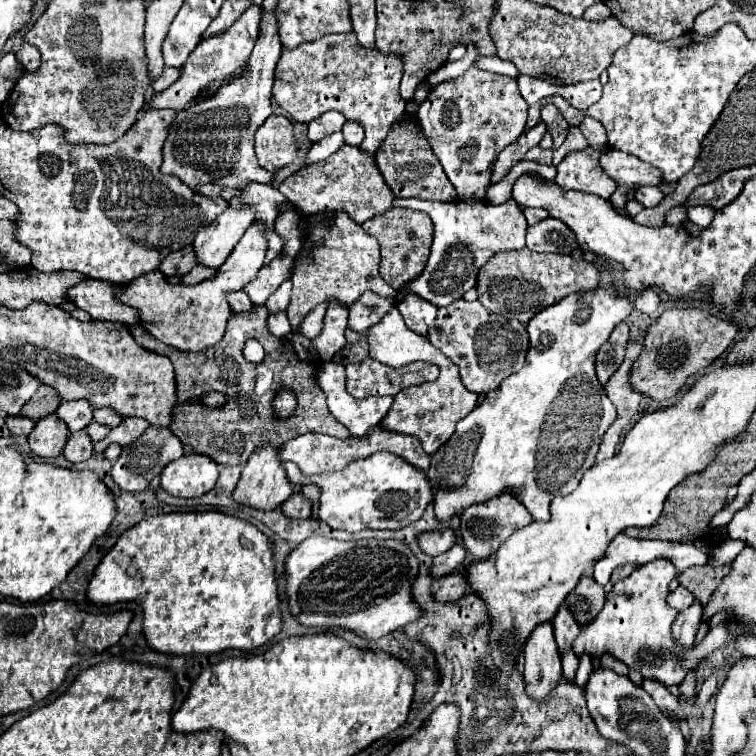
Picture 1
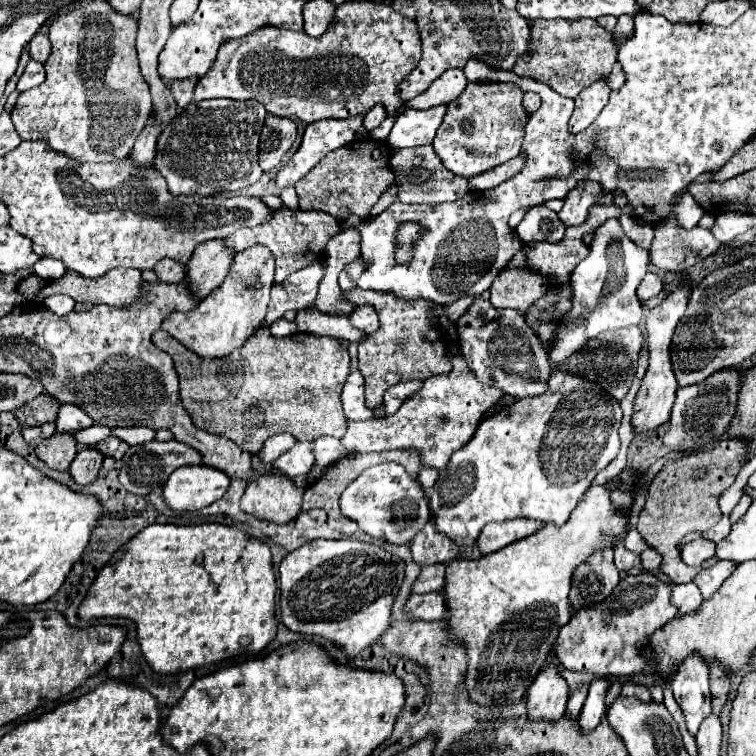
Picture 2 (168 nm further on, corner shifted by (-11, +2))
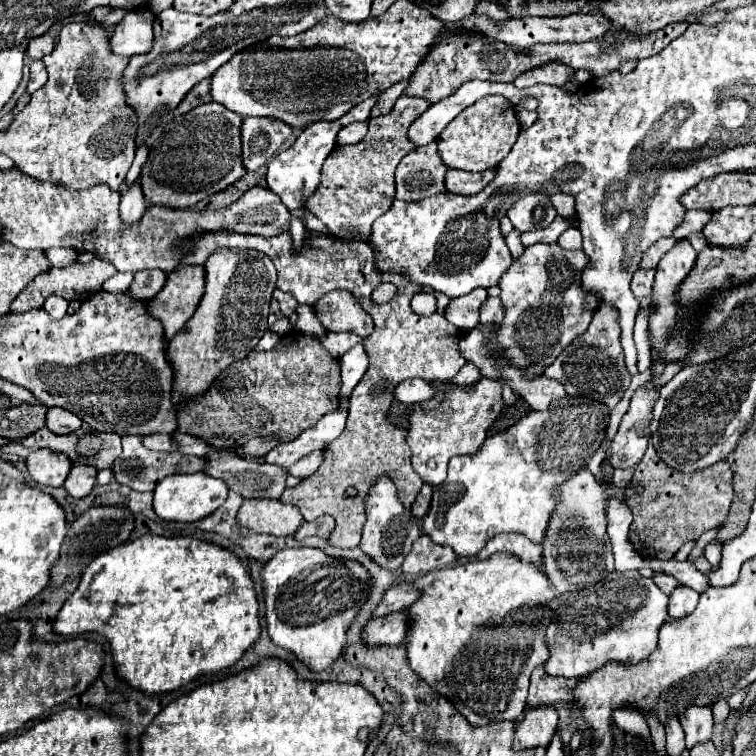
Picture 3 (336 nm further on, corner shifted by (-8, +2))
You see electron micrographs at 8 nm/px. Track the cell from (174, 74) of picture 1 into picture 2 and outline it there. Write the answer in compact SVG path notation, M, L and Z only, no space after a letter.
M187 77L187 79L179 79L179 81L171 81L169 89L171 89L171 95L175 97L179 107L187 107L191 103L195 81L197 81L197 77Z

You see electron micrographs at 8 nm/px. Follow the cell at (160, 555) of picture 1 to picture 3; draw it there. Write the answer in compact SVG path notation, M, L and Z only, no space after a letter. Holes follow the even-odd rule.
M144 535L118 545L92 561L76 591L62 605L52 629L58 635L92 631L104 635L112 649L116 675L146 695L176 691L196 675L218 673L234 665L260 635L256 593L244 563L234 553L192 537L158 535ZM230 583L234 583L234 593L228 591Z

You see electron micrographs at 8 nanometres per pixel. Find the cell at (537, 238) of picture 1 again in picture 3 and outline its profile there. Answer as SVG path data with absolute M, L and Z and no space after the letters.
M528 193L522 195L514 205L510 205L506 215L512 221L512 225L524 233L548 227L558 213L546 193Z

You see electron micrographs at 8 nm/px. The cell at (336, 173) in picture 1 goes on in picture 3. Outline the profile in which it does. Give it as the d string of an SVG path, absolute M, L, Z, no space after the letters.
M400 97L394 109L386 115L370 119L370 131L358 145L334 149L322 165L320 189L308 199L308 209L318 219L322 219L328 229L344 241L368 241L372 233L372 223L384 215L394 201L394 171L400 159L420 145L410 141L408 127L430 109L430 101L416 97Z

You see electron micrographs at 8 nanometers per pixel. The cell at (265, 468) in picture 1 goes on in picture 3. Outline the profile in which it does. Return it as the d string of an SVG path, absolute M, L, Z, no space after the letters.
M256 499L242 503L236 521L254 533L292 537L304 519L292 505L284 505L282 501Z

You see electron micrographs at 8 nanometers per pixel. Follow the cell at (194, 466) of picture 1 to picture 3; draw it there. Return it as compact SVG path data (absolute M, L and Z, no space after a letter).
M184 473L184 475L172 475L160 481L160 485L154 491L152 507L156 515L164 521L178 521L178 523L192 523L198 521L210 513L214 513L228 495L228 487L224 481L214 479L206 473Z

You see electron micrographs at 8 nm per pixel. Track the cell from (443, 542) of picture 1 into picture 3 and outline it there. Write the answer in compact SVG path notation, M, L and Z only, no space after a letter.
M420 535L402 563L402 573L410 577L418 577L434 569L442 569L454 561L456 561L456 553L452 549L436 545L432 539L428 539L428 535Z

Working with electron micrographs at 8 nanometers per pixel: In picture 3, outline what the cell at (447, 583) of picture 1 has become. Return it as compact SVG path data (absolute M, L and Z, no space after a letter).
M398 611L398 613L378 617L364 627L364 637L362 639L368 645L398 647L398 645L402 645L404 637L408 633L408 621L410 619L408 619L406 611Z

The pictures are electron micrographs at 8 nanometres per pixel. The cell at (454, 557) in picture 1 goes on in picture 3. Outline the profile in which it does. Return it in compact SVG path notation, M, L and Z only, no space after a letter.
M402 581L394 587L390 587L382 601L378 603L378 607L372 611L372 617L370 619L376 619L376 617L382 617L382 615L388 615L388 613L394 613L394 611L400 611L408 605L412 605L416 597L416 589L412 589L412 581Z

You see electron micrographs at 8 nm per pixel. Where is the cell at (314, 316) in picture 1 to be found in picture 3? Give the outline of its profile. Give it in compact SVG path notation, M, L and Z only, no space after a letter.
M334 289L320 297L316 303L316 315L320 315L318 319L328 331L350 331L364 339L374 329L372 317L362 309L356 297L344 289Z

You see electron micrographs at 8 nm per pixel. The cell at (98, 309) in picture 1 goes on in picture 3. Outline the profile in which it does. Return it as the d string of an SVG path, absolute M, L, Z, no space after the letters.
M92 259L92 261L88 261L88 263L78 263L78 261L76 261L76 263L68 265L68 267L54 267L54 269L50 269L48 273L42 273L40 277L36 277L36 279L28 285L28 289L24 289L24 291L12 301L10 309L12 309L12 313L24 313L24 311L30 311L30 309L40 309L40 307L44 305L46 297L50 297L50 295L60 295L60 297L72 301L72 299L74 299L76 295L80 295L82 291L92 291L92 293L96 293L96 291L102 287L102 283L104 283L106 279L110 279L114 273L116 273L114 265L110 265L108 261L102 261L102 259Z

